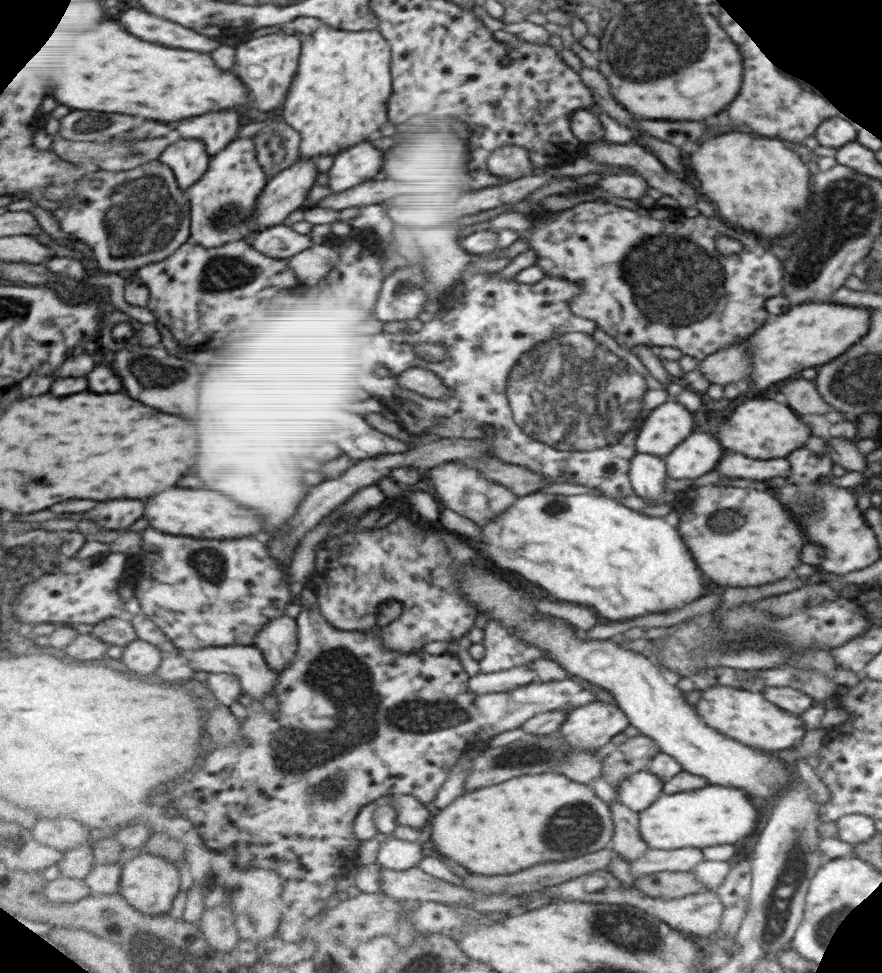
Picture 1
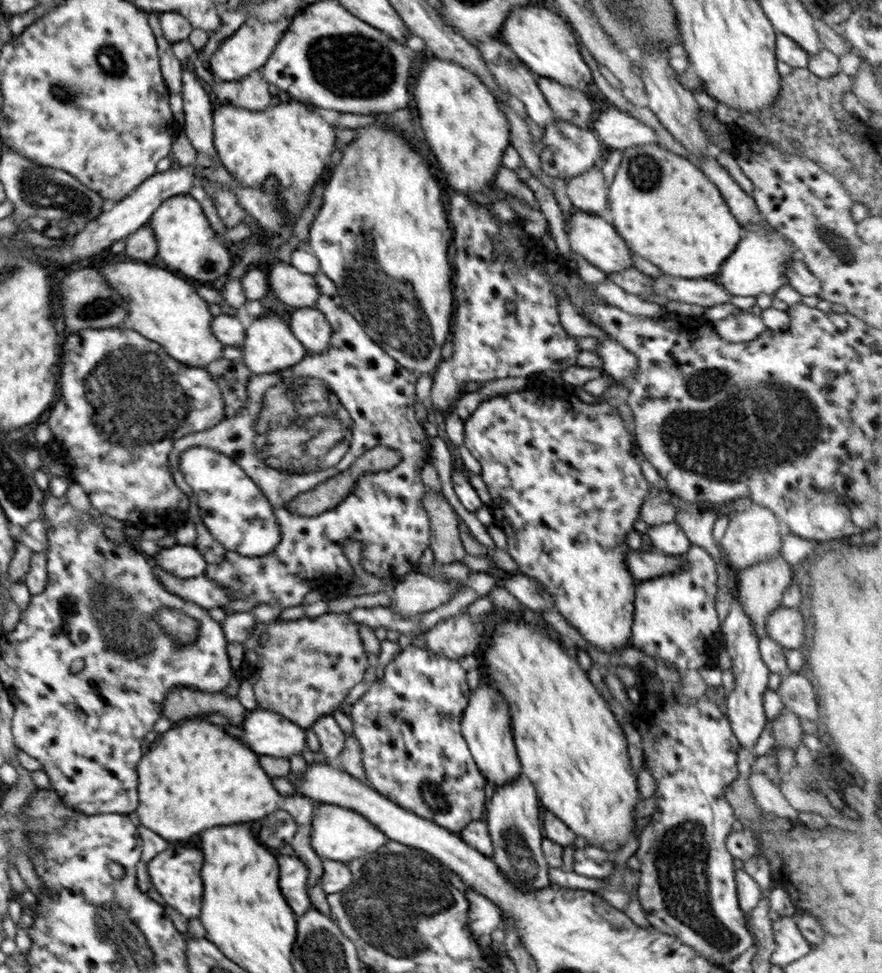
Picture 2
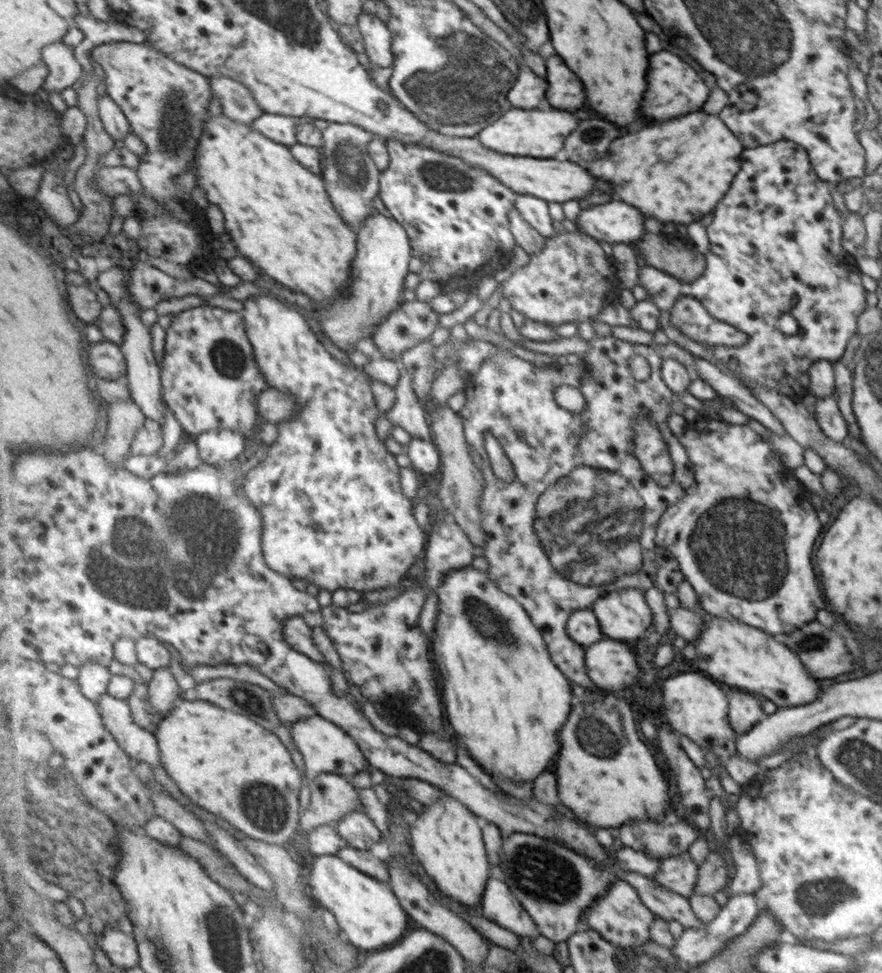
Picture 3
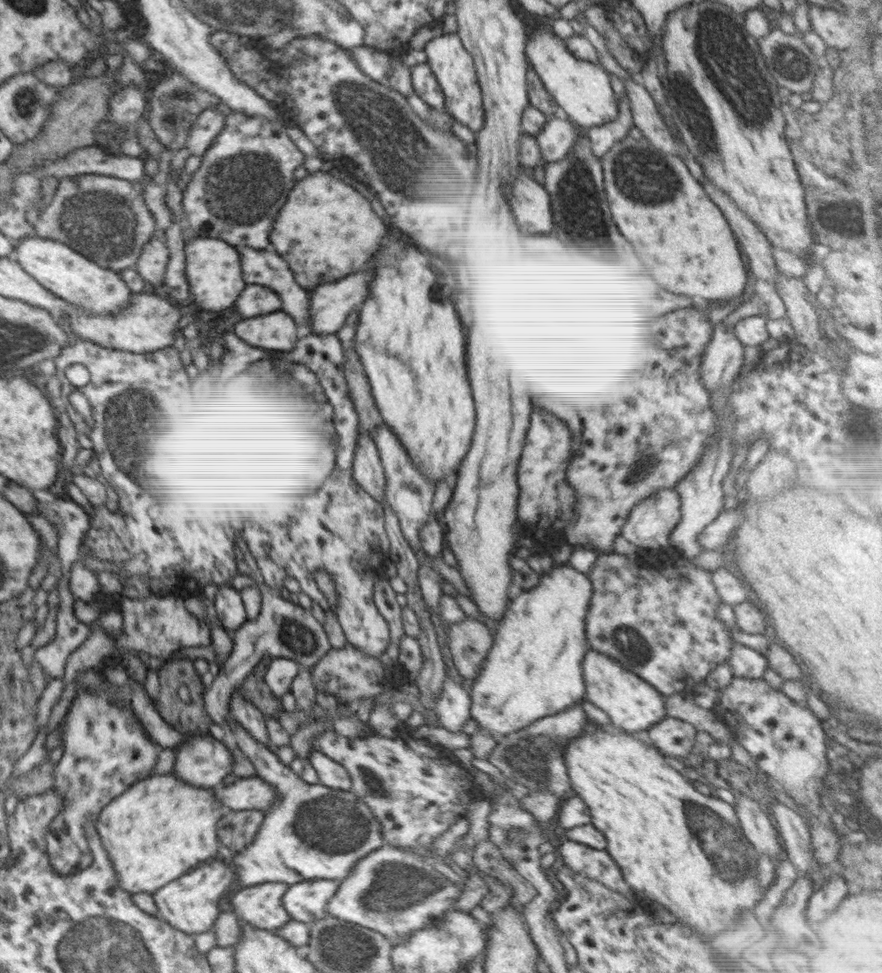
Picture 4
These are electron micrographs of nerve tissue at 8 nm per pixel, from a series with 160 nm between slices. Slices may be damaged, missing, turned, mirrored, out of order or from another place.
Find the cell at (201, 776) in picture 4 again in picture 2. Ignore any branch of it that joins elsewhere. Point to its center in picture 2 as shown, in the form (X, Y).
(267, 734)

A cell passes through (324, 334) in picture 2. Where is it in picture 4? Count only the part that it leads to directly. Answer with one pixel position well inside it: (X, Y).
(332, 302)

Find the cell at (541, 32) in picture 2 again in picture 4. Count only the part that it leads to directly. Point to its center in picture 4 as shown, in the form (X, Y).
(586, 93)

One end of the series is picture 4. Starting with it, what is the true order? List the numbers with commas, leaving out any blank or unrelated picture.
4, 1, 3, 2

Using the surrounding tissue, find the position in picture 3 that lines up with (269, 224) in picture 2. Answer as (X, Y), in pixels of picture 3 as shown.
(624, 720)

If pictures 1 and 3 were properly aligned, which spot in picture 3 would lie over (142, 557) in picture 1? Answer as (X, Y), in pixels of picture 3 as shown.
(198, 298)

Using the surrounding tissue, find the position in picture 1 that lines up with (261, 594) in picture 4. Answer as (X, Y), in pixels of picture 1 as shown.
(457, 279)

